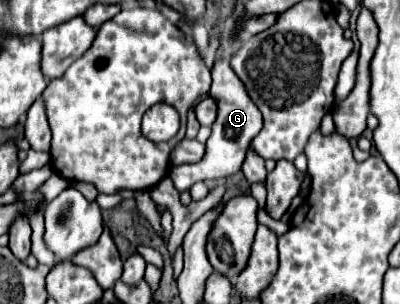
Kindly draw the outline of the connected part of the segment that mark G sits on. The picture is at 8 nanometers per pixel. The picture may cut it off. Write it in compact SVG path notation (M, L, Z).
M217 58L213 64L213 84L209 96L217 102L217 120L213 122L213 132L207 140L207 152L201 162L197 164L179 164L171 168L169 178L173 180L175 188L179 192L189 190L195 182L205 182L205 180L215 180L215 178L227 178L233 176L235 172L241 170L245 152L251 144L251 140L257 136L257 132L263 126L261 112L249 98L245 86L241 84L241 78L231 70L231 64L227 58Z

